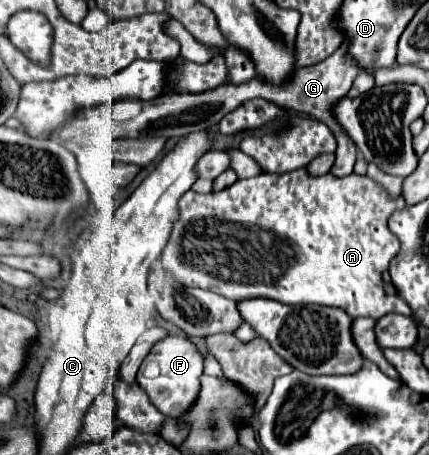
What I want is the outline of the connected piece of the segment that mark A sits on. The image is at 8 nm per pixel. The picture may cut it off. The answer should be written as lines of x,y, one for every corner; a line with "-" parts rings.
297,169
291,173
261,173
249,179
237,179
231,187
225,187
223,191
217,193
195,193
195,191
187,191
183,195
183,199
179,201
181,207
181,217
173,227
171,239
167,243
167,247
163,249
163,257
161,257
161,265
181,283
187,287
201,287
201,289
209,289
215,291
227,299
233,301
241,301
241,299
251,299
251,297
267,297
267,299
275,299
279,303
285,305
309,305
309,303
317,303
317,305
327,305
327,307
339,307
343,309
349,317
371,317
371,319
379,319
387,313
401,313
401,315
409,315
411,317
411,309
407,307
407,303
403,303
403,299
399,299
399,295
387,295
383,291
383,271
389,269
391,259
399,253
399,237
395,237
389,231
389,217
395,211
401,211
407,207
405,199
401,195
391,197
377,181
373,181
367,175
347,175
347,177
335,177
331,173
327,175
309,175
305,169

